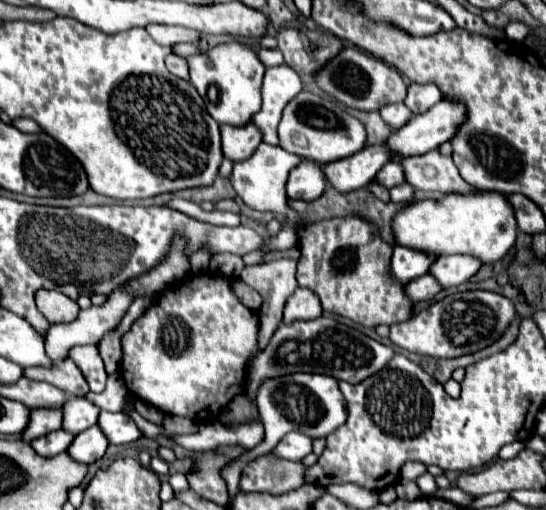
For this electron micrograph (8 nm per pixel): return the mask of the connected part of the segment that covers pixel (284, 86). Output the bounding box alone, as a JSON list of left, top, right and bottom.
[252,64,302,144]

